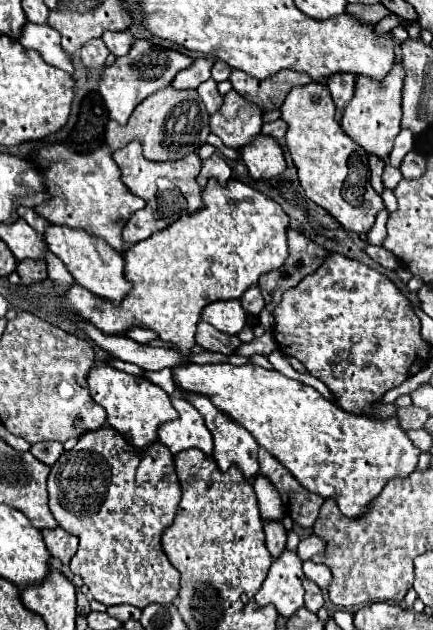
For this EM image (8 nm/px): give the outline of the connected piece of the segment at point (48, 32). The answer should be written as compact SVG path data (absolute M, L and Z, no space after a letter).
M27 23L21 33L21 45L25 49L35 49L41 53L41 57L51 63L53 67L59 67L67 73L73 75L75 67L71 61L71 55L67 55L61 47L61 35L57 29L49 25L37 25L37 23Z

